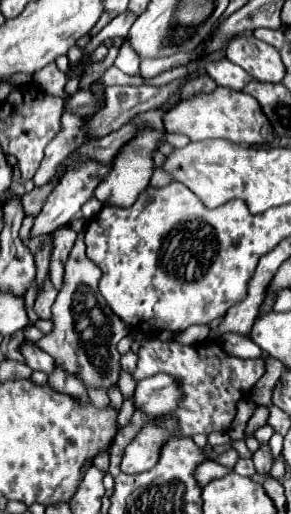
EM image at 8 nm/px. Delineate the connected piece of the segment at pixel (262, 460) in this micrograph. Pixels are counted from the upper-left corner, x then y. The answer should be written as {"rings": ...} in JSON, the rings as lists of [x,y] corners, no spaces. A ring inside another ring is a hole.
{"rings":[[[260,445],[260,449],[252,455],[252,461],[254,461],[254,467],[258,473],[264,473],[264,469],[270,469],[272,455],[268,451],[268,445]]]}

